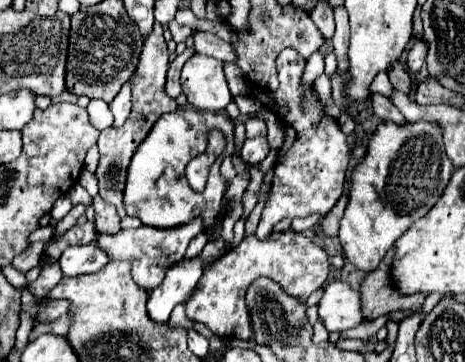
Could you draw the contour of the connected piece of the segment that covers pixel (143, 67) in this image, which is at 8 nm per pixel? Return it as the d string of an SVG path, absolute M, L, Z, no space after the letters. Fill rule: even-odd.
M155 22L151 28L151 34L147 36L147 40L143 44L139 66L137 66L135 74L131 76L131 92L133 92L131 114L121 128L107 128L101 132L101 136L97 140L99 154L101 154L99 166L97 166L99 194L101 194L101 198L105 198L105 202L109 202L117 208L117 214L121 218L127 216L125 208L123 208L123 186L125 186L127 166L129 166L129 160L131 160L137 144L147 136L147 132L151 130L151 126L155 124L159 114L177 110L177 102L163 92L165 76L167 76L167 64L169 64L169 52L167 52L167 44L163 38L163 28L159 22Z

